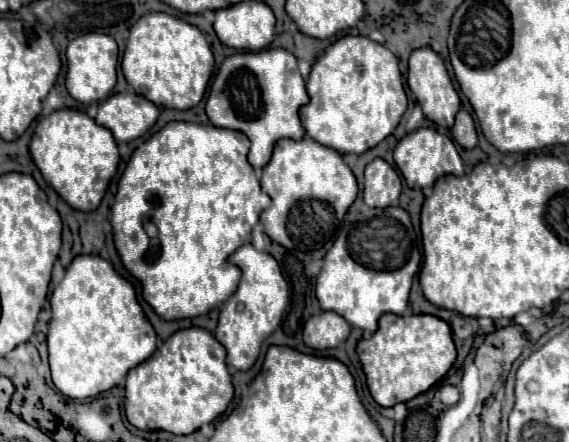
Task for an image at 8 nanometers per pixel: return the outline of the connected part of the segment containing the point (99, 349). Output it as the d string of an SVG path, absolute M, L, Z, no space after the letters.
M77 256L49 302L51 378L57 390L71 400L85 400L119 386L131 368L155 352L157 334L143 314L133 286L101 256Z

